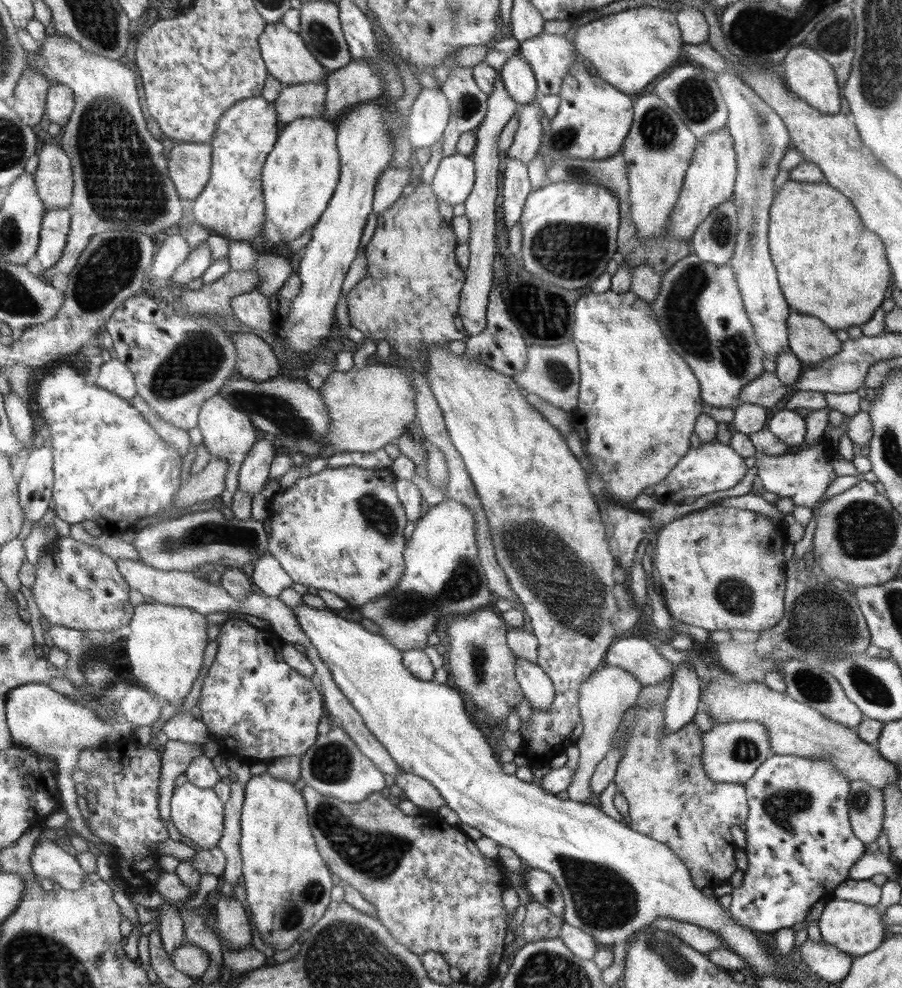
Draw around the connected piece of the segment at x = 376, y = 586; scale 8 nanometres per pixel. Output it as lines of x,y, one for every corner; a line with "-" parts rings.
356,465
344,466
339,468
330,468
318,472
314,475
308,475
306,478
298,477
292,487
280,489
272,498
269,499
268,509
269,518
272,522
272,532
269,534
269,552
273,557
280,562
282,568
290,575
293,582
303,584
306,587
312,586
316,590
328,590
334,592
345,600
350,607
360,608
371,600
380,598
383,594
387,594
392,590
403,577
405,571
404,562
404,547
406,547
406,540
404,539
404,527
406,526
407,516
400,502
399,496
395,487
396,477
390,469
366,469

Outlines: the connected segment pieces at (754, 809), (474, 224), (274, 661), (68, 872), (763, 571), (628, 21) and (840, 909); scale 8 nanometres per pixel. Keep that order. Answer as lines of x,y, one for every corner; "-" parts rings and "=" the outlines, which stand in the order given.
776,755
768,757
762,765
758,766
756,773
747,781
743,787
747,796
749,808
748,818
745,821
744,832
746,836
745,852
748,858
748,867
744,871
744,882
740,888
728,888
732,894
732,901
729,906
731,917
742,926
747,926
755,932
774,933
780,928
790,928
796,922
803,922
811,910
811,906
818,900
827,895
832,895
833,891
844,881
849,880
850,869
859,861
859,858
866,852
863,842
853,833
848,818
848,806
846,804
849,797
850,784
848,780
834,768
834,765
826,760
810,760
810,758
800,758
793,755
=
501,76
496,77
493,93
487,97
487,113
484,120
474,130
477,138
471,156
475,164
475,181
465,200
465,215
469,220
470,266
465,273
465,282
460,294
459,314
469,337
486,329
486,308
492,280
492,263
496,253
496,198
498,198
498,174
500,174
499,136
506,123
520,110
519,104
508,94
=
228,618
226,622
218,626
219,634
216,637
218,641
218,648
215,661
209,668
208,674
204,678
202,684
201,696
197,701
197,705
201,710
200,720
204,722
206,728
211,732
212,741
218,744
219,754
224,754
227,758
238,758
238,760
245,760
251,762
272,762
274,759
284,756
296,756
302,758
303,755
318,741
317,726
322,715
326,714
325,704
322,692
310,681
309,678
298,674
291,666
288,666
283,661
281,655
281,648
286,644
274,632
268,630
264,631
260,628
250,625
247,621
=
41,838
31,856
31,867
39,879
50,879
62,889
78,891
84,885
85,870
74,855
59,847
54,839
=
717,504
706,506
700,510
694,510
665,524
661,527
657,535
656,544
654,545
654,555
652,555
652,563
654,569
659,572
663,586
662,596
665,598
665,604
669,608
670,614
680,622
704,628
704,630
710,632
713,630
731,631
732,629
761,632
776,626
784,616
785,609
786,577
783,568
785,568
786,563
784,561
784,545
786,545
787,542
788,540
784,535
782,522
777,525
764,515
754,513
748,509
722,507
=
638,6
604,15
572,31
577,52
596,68
597,75
624,94
640,94
654,78
676,66
682,56
681,30
674,12
=
831,898
827,901
818,921
822,941
831,944
854,957
868,954
876,950
884,940
884,922
875,906
838,900

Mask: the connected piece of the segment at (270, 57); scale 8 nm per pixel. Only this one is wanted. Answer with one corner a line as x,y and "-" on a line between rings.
282,21
267,23
264,32
258,37
259,49
267,71
284,86
300,83
324,81
329,70
324,69
314,55
306,48
302,37
290,31

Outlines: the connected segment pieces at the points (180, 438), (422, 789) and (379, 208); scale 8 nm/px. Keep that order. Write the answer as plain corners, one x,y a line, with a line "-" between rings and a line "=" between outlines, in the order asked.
136,394
135,398
132,398
129,404
130,406
134,406
134,408
142,414
146,422
149,422
150,426
153,426
154,430
156,430
167,443
176,447
176,450
181,454
182,458
188,454
188,446
190,446
191,443
188,431
172,426
169,422
166,422
162,417
158,416
158,414
144,402
144,398
140,398
138,394
=
402,771
394,779
402,789
402,799
410,800
422,811
437,811
447,803
430,782
416,774
=
390,166
380,175
373,196
373,210
382,214
402,196
404,186
410,183
410,168
395,169

